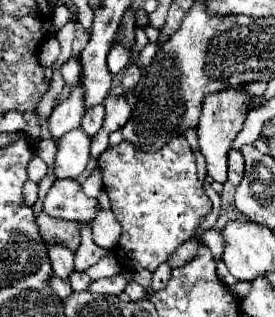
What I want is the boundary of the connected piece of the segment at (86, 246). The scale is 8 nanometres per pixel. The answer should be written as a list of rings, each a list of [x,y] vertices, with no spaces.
[[[84,226],[82,228],[82,242],[80,242],[80,248],[76,250],[76,268],[74,270],[88,270],[88,266],[96,264],[100,258],[104,258],[108,254],[106,248],[100,248],[98,244],[94,244],[92,240],[92,228],[90,226]]]

